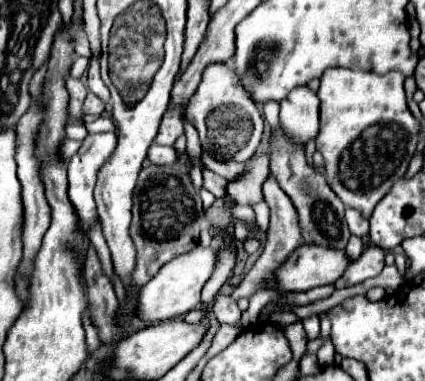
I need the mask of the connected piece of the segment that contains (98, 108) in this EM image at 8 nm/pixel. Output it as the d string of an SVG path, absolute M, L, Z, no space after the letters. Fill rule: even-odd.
M91 92L87 94L87 98L85 98L85 104L83 104L83 112L85 114L103 114L105 112L105 104L103 104L103 100L101 98L97 98L97 96L93 96Z

